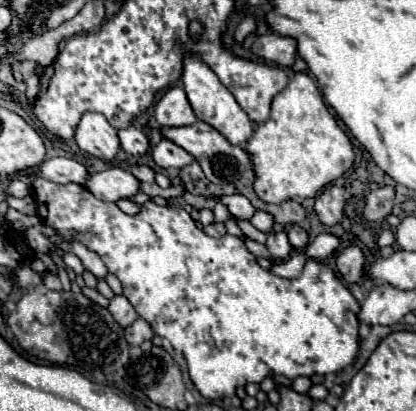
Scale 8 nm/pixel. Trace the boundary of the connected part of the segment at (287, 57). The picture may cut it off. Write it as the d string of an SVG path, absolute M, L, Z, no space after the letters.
M275 32L263 34L253 44L253 54L257 54L259 58L265 58L269 62L275 62L283 68L291 68L297 58L297 44L289 36L281 36Z

